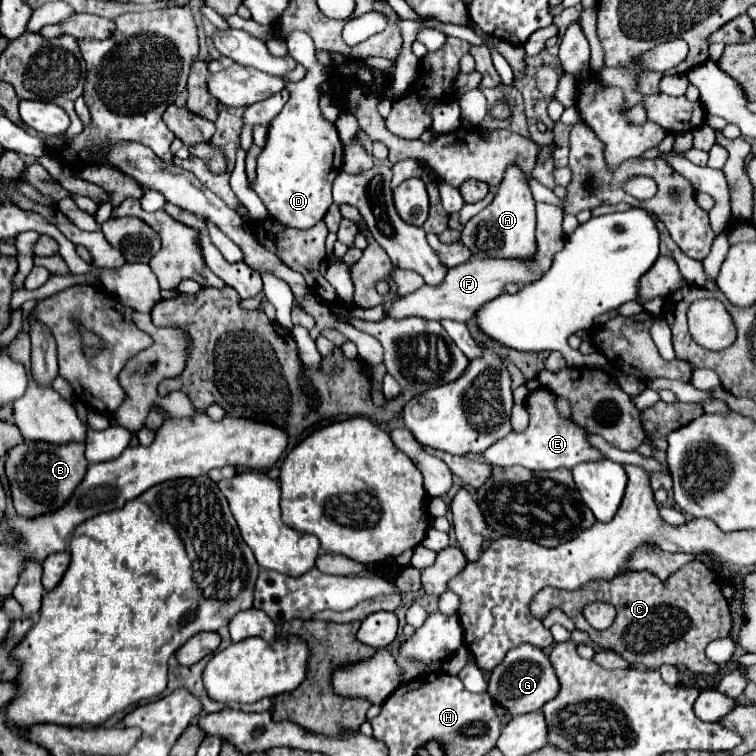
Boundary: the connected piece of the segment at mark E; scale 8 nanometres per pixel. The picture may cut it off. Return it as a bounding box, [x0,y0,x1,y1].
[481,388,603,470]

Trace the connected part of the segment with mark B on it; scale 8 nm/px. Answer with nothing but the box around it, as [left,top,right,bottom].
[5,442,87,518]

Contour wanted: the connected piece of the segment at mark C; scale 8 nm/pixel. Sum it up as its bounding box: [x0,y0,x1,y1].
[531,562,731,676]

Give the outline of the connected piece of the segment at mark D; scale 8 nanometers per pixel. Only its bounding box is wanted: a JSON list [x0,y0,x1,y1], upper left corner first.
[249,32,343,228]

